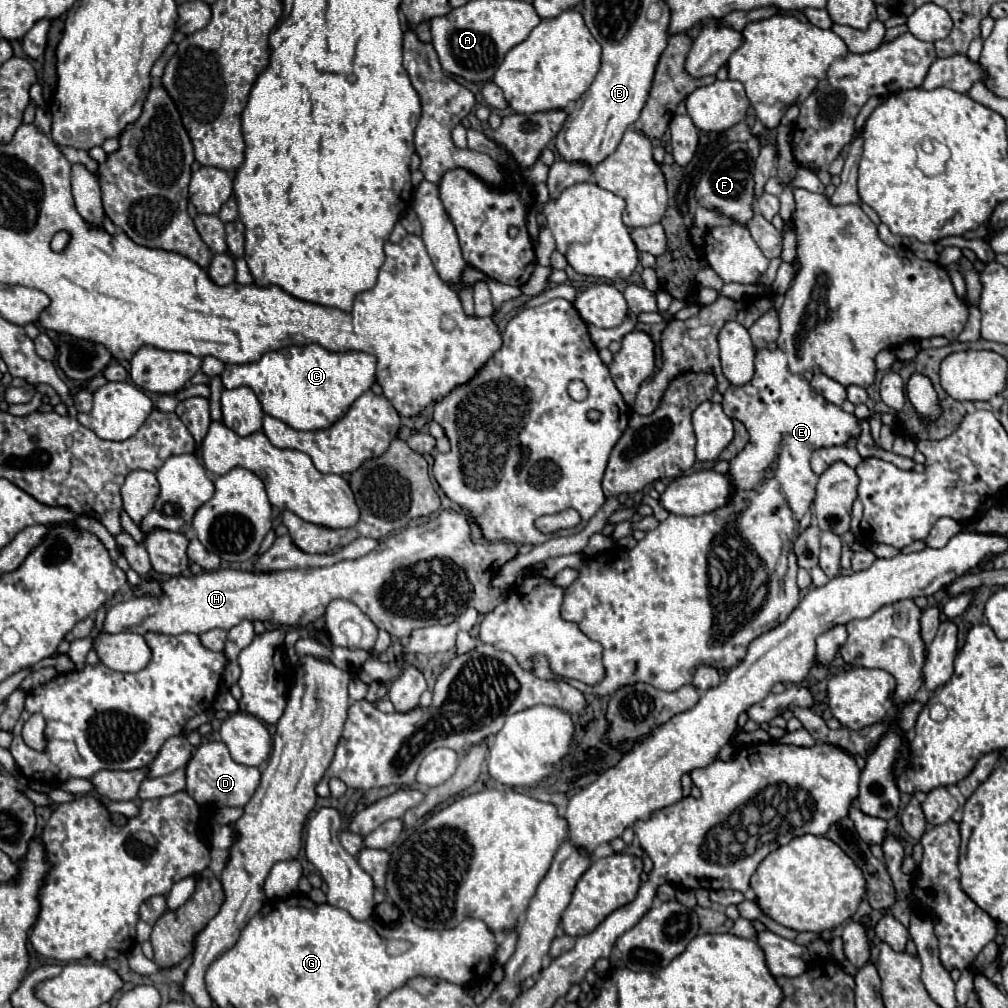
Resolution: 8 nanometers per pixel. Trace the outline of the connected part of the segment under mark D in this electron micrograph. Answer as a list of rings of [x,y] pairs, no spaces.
[[[204,743],[186,765],[186,793],[202,807],[244,807],[260,782],[260,771],[234,763],[224,743]]]

